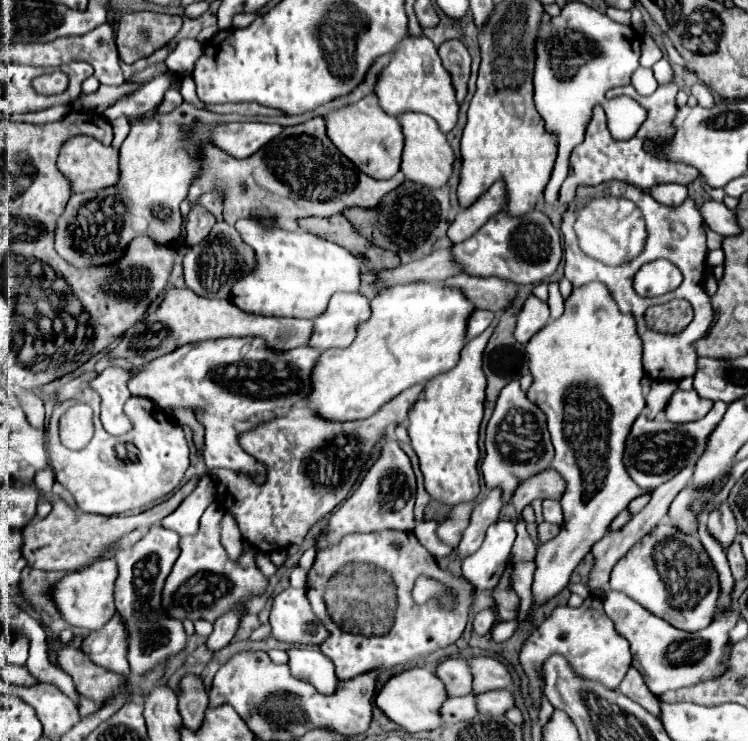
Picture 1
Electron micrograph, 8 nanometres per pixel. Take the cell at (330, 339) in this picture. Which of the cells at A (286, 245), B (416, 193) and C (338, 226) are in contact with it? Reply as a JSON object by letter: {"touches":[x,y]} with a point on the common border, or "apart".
{"A":{"touches":[330,299]},"B":"apart","C":"apart"}

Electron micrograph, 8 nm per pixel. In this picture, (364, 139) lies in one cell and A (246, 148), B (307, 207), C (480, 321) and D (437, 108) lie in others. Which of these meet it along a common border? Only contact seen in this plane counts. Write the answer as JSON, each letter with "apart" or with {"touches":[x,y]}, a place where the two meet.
{"A":"apart","B":{"touches":[349,159]},"C":"apart","D":{"touches":[382,107]}}

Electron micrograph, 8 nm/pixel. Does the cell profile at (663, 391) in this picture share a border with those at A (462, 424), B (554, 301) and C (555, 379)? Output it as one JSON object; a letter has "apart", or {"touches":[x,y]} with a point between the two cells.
{"A":"apart","B":"apart","C":{"touches":[645,402]}}

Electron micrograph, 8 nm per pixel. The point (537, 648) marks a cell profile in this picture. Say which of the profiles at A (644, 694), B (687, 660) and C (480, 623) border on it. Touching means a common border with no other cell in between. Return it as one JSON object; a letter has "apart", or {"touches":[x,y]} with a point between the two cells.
{"A":{"touches":[623,679]},"B":{"touches":[616,631]},"C":"apart"}

